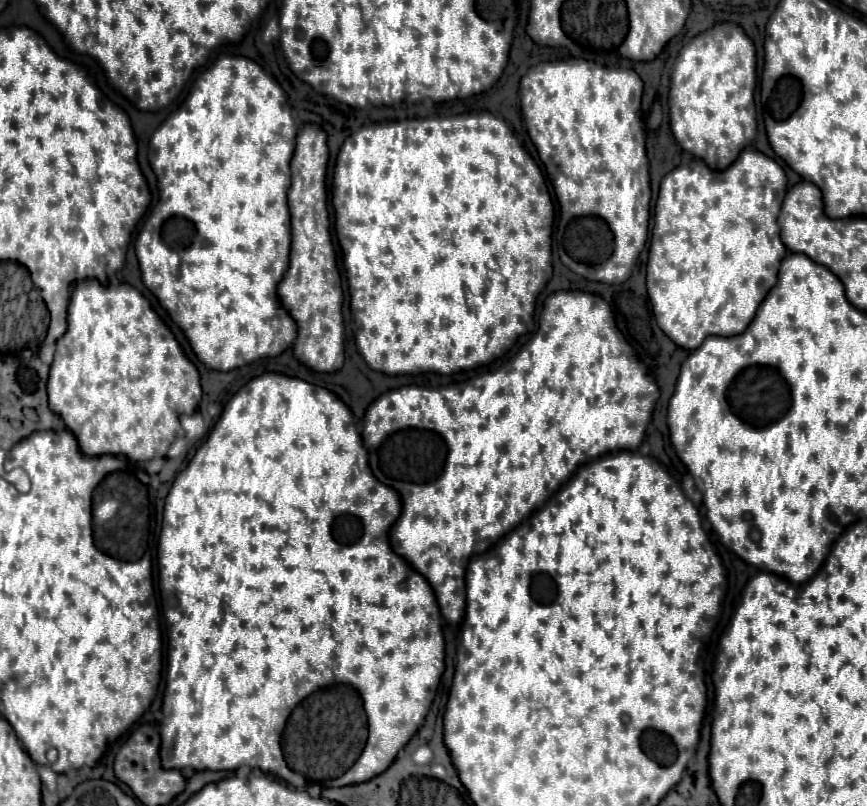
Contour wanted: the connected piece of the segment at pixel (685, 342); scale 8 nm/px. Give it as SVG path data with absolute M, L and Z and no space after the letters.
M749 149L723 173L715 173L703 161L695 159L665 175L655 203L647 261L647 293L657 325L675 345L697 349L707 335L733 337L747 329L759 303L775 285L785 255L785 245L781 243L777 227L785 187L787 177L781 165Z

